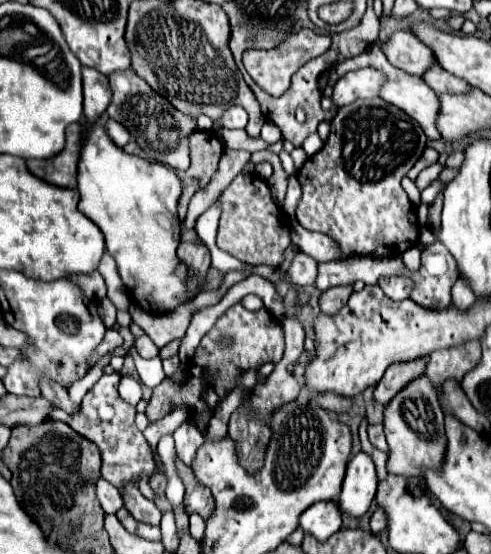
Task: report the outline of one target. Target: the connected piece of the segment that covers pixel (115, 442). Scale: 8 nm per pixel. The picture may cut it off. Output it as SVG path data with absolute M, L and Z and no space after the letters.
M118 372L108 376L104 374L84 396L78 414L66 414L64 410L54 410L50 412L50 418L66 422L80 436L96 442L96 446L102 452L102 478L114 484L118 490L122 490L126 484L138 484L140 476L146 476L150 480L156 474L156 466L146 438L134 424L136 408L132 408L118 396L118 382L120 382Z

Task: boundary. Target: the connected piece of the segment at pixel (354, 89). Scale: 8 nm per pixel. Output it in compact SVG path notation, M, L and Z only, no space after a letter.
M362 68L356 72L348 72L334 84L332 102L336 108L340 108L344 104L356 102L358 98L366 98L366 96L376 98L382 84L384 84L384 76L374 68Z

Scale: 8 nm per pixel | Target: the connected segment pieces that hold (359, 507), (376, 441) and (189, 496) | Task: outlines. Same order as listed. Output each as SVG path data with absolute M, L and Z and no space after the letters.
M358 452L348 462L342 494L338 498L342 514L348 514L350 518L362 518L370 510L370 504L376 496L376 484L378 478L372 458L364 452Z
M370 424L368 426L368 438L370 438L372 446L376 446L382 452L388 452L388 444L386 444L386 438L382 432L382 424Z
M176 458L176 472L182 478L184 486L186 486L186 496L184 496L184 504L186 504L186 512L192 514L200 514L202 518L208 518L214 510L214 498L210 494L208 488L200 486L198 480L192 474L190 466L184 466L184 462L178 462Z

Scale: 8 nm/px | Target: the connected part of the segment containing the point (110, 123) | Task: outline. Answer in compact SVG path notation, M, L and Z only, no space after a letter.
M106 120L106 130L108 130L108 136L110 136L120 148L124 148L124 146L128 144L130 134L128 134L128 130L126 130L124 126L120 126L118 122L114 122L114 120Z

